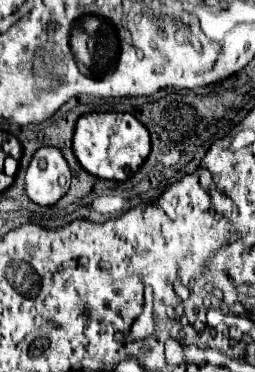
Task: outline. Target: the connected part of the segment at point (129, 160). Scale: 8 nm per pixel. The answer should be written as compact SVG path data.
M104 112L104 114L84 114L78 118L74 140L72 140L74 156L78 158L80 166L104 180L128 180L132 178L144 160L150 154L150 136L142 122L138 122L132 114L118 114L118 112Z

